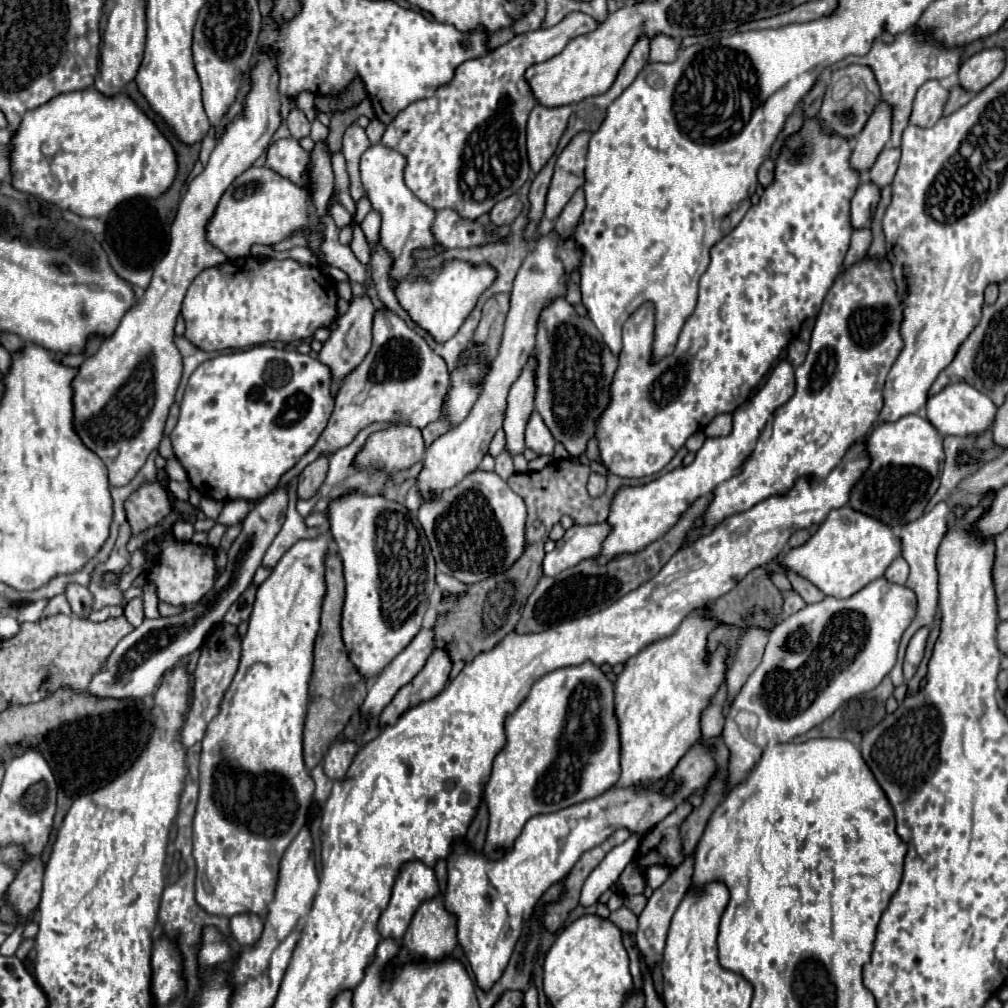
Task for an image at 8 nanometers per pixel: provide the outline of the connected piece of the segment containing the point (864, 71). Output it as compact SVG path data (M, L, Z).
M848 65L832 73L832 81L826 89L826 97L820 109L822 127L828 131L836 131L848 139L856 137L872 115L874 107L880 103L880 87L870 67L866 65Z

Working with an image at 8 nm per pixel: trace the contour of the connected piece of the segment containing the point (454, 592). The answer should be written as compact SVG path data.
M444 573L436 575L436 583L440 587L442 597L460 597L462 593L468 591L468 585L464 585L462 581L456 581L454 577L448 577Z

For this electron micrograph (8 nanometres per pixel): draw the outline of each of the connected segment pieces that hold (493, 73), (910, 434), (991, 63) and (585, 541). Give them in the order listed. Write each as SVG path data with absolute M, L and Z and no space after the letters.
M570 13L564 21L550 29L516 35L512 41L494 49L490 55L462 63L448 85L436 89L432 97L414 101L404 111L400 111L388 125L382 143L396 149L408 159L404 179L414 195L436 211L454 209L464 219L478 219L480 215L488 213L498 201L518 193L518 189L530 177L530 165L526 157L526 121L532 107L536 105L534 95L524 79L524 71L534 63L552 59L566 47L572 37L590 33L592 29L596 29L596 25L598 21L584 13Z
M906 415L894 423L878 423L866 443L872 465L858 481L858 487L852 489L848 505L894 527L918 519L940 485L940 467L944 463L942 441L944 437L936 427L920 415Z
M1000 47L982 49L980 53L974 53L968 57L960 67L960 85L970 91L980 91L986 85L990 85L1004 69L1006 51Z
M608 523L570 527L564 533L564 537L556 541L554 551L546 553L542 563L543 574L554 577L564 569L570 569L572 565L578 565L584 559L596 557L608 531Z

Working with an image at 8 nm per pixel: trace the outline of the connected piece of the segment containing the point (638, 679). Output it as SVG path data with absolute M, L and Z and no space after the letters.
M704 609L688 615L680 629L662 641L656 641L648 645L642 653L626 661L624 671L614 681L614 701L616 701L616 717L620 723L620 741L622 741L622 775L618 781L618 787L630 787L630 785L650 785L660 777L666 777L680 757L694 745L694 741L700 737L700 715L702 709L710 705L712 695L724 681L726 665L724 657L726 651L720 647L714 651L712 659L704 663L706 653L706 637L716 627L716 621L704 619Z

